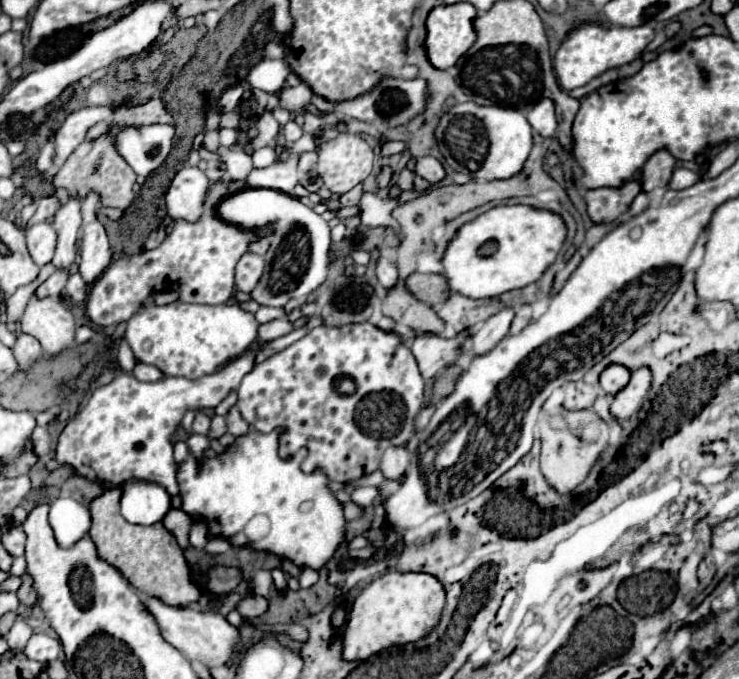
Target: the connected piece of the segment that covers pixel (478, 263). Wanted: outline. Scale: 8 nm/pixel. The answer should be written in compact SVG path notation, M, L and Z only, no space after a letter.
M499 205L459 229L443 255L445 277L451 291L459 291L465 297L497 297L541 279L555 263L565 237L567 225L553 211L529 205Z

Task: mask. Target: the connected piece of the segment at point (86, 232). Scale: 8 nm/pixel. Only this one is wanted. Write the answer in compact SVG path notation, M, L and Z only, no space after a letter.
M89 193L83 199L83 243L79 259L79 273L87 285L93 285L99 279L99 275L109 267L113 257L105 235L105 227L95 217L97 207L97 193Z

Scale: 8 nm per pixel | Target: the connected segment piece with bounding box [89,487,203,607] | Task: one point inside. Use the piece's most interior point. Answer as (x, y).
(149, 558)

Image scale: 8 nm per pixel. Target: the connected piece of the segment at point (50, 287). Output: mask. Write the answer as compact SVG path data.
M71 265L69 269L55 271L47 281L43 281L35 289L35 297L57 297L63 291L63 287L65 287L65 283L67 283L71 273L77 273L77 265Z

